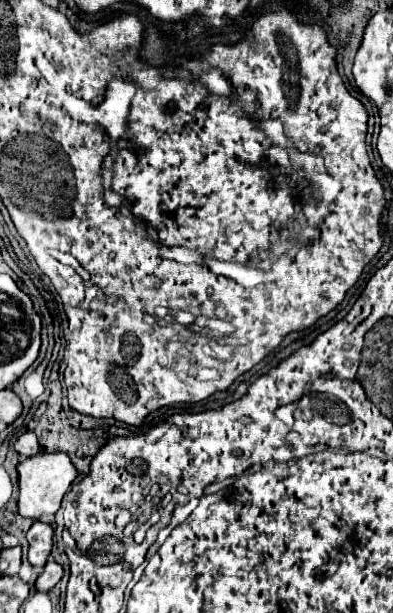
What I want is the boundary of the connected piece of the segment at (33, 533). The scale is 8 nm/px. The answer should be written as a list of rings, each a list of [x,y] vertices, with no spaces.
[[[34,521],[34,525],[28,531],[28,541],[30,541],[28,561],[36,567],[44,567],[46,561],[48,561],[48,555],[52,551],[52,545],[54,545],[52,527],[48,523]]]

